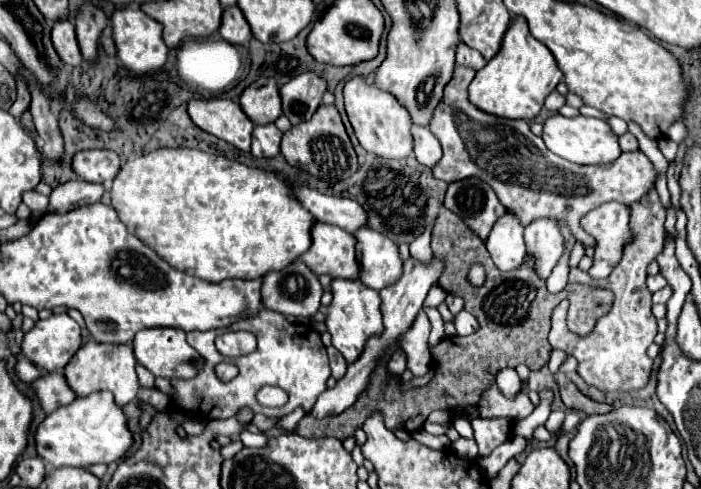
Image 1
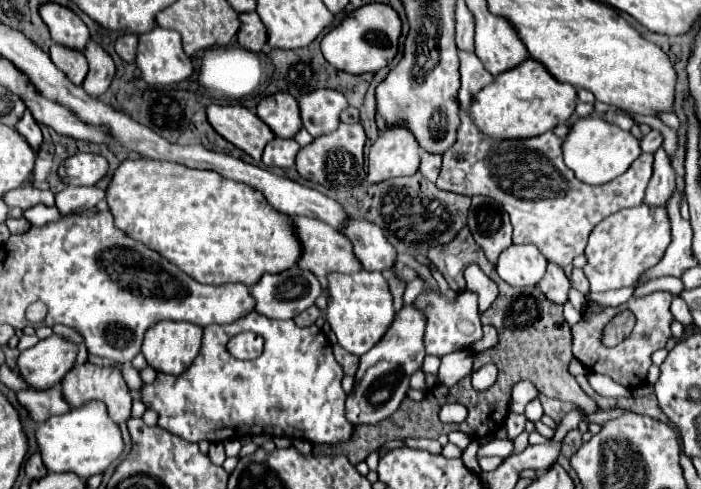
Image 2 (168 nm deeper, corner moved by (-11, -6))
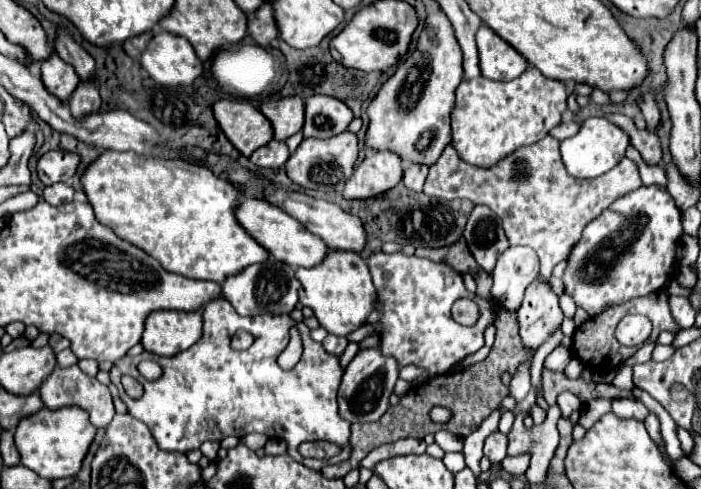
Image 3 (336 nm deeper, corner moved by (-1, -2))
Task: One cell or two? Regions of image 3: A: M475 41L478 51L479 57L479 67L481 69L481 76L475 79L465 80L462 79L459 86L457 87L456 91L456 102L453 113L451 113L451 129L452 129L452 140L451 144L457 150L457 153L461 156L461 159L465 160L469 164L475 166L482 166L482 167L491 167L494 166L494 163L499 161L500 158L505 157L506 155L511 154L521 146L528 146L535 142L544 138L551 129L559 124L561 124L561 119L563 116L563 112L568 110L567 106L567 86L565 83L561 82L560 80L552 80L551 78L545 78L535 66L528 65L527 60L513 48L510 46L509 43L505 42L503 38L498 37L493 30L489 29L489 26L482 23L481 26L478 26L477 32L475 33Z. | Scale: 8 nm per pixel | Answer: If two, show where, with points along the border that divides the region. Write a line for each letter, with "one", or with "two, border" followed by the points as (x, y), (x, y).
A: two, border (528, 65), (512, 79), (491, 80), (482, 76)

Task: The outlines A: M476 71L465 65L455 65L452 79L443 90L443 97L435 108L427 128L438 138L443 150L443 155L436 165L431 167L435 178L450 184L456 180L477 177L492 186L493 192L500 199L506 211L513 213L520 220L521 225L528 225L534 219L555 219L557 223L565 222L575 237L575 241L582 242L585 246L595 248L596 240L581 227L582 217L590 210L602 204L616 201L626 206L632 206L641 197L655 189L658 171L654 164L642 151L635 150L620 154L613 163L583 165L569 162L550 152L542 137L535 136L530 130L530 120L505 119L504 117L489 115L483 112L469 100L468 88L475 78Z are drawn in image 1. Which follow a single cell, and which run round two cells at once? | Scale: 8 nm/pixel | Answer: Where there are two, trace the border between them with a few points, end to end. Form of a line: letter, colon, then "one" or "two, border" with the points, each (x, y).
A: one

